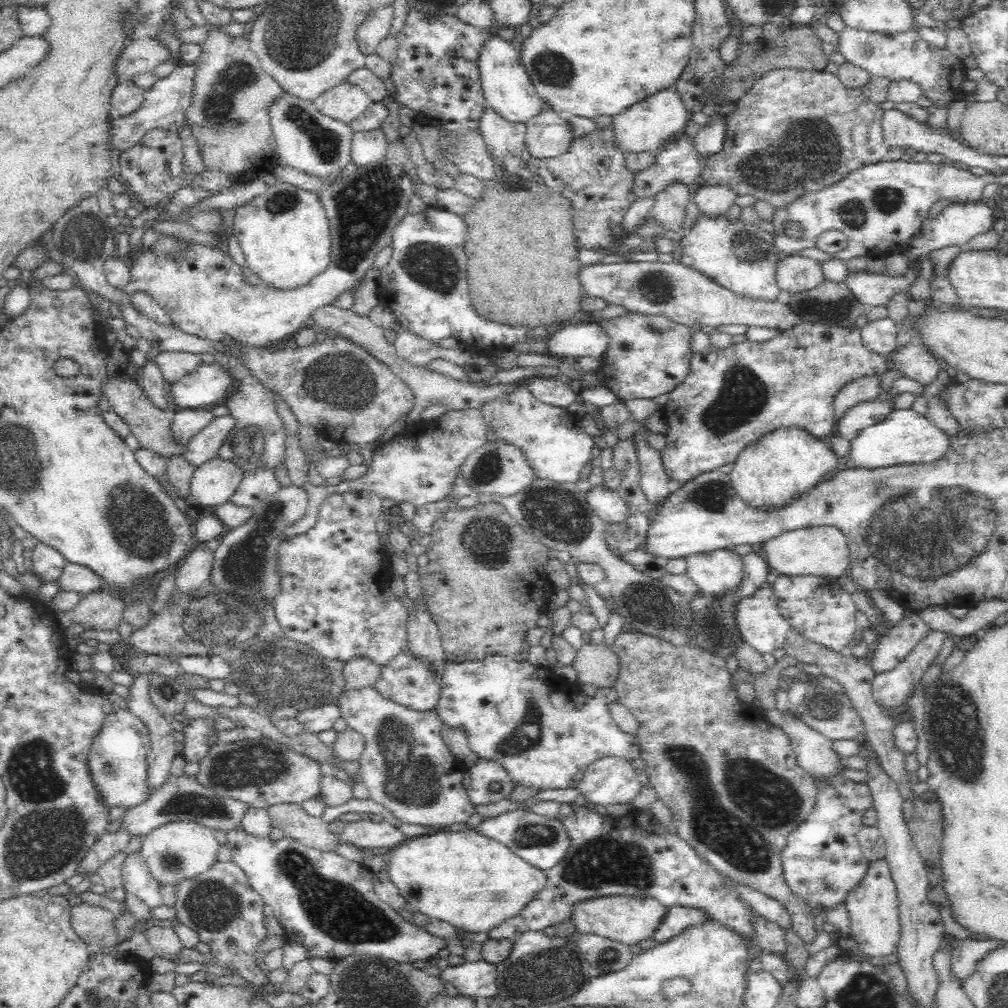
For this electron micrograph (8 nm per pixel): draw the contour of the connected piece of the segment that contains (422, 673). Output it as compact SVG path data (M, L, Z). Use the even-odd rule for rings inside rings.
M404 644L401 652L394 658L388 659L388 662L381 665L380 676L376 679L373 688L383 698L388 698L409 710L422 713L435 711L442 695L442 685L440 675L436 673L436 663L408 651L407 644Z

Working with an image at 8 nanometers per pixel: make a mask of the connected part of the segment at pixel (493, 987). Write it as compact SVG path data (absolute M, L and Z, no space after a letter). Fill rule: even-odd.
M484 959L450 965L440 971L439 978L458 988L461 995L492 999L500 996L501 990L496 984L498 967Z

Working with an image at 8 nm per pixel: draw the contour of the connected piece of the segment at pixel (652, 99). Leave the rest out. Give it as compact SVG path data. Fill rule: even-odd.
M671 86L628 106L621 114L613 116L611 124L616 129L617 143L625 152L658 152L680 136L689 122L690 113L679 93Z

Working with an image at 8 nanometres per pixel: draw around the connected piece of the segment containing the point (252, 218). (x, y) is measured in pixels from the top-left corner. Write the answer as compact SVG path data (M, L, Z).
M276 181L267 191L231 212L233 232L245 256L245 265L264 283L280 289L296 288L328 268L331 234L319 197L318 192Z

